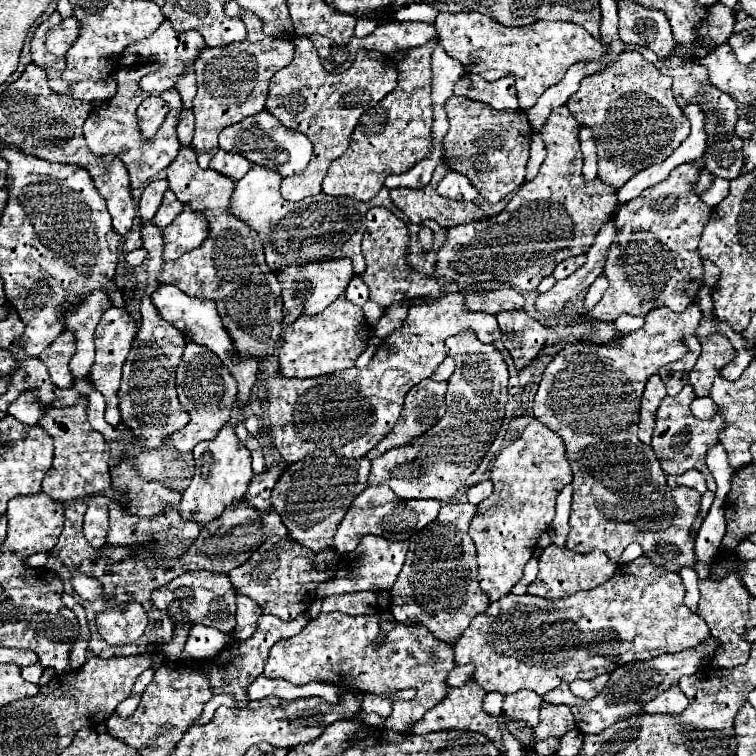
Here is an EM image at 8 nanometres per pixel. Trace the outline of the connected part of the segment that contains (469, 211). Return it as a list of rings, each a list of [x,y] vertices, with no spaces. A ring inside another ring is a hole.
[[[439,164],[435,168],[435,174],[433,174],[429,186],[425,186],[425,190],[397,188],[397,190],[393,190],[389,194],[389,198],[409,218],[409,222],[413,222],[413,224],[421,224],[425,220],[435,220],[443,228],[449,228],[449,226],[459,226],[459,224],[467,224],[467,222],[485,222],[487,214],[475,202],[457,202],[457,200],[449,200],[449,198],[443,198],[443,196],[437,194],[437,184],[447,172],[449,172],[449,168],[445,164]]]

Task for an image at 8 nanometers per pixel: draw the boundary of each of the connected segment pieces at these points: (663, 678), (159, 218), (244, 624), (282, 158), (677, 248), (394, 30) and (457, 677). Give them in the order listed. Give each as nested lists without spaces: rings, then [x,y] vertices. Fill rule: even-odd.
[[[709,636],[705,642],[701,642],[693,650],[683,650],[683,652],[677,652],[677,654],[663,654],[663,656],[657,656],[653,660],[629,662],[625,666],[619,666],[611,674],[605,690],[599,694],[599,698],[593,698],[593,700],[581,700],[581,698],[573,696],[569,684],[561,684],[557,690],[551,690],[549,694],[543,694],[541,698],[549,704],[567,704],[569,710],[575,716],[577,728],[583,734],[599,734],[605,728],[619,722],[619,714],[627,714],[627,712],[633,712],[633,710],[639,712],[641,706],[645,702],[653,700],[653,696],[657,696],[661,690],[669,690],[671,686],[677,686],[681,676],[691,676],[699,668],[703,668],[705,664],[711,664],[711,660],[717,652],[717,646],[719,646],[719,640]]]
[[[167,190],[167,192],[165,192],[165,198],[163,198],[163,204],[159,206],[159,210],[157,210],[153,222],[155,222],[159,228],[165,228],[165,226],[169,226],[169,224],[175,220],[175,216],[181,214],[181,212],[183,212],[183,204],[177,200],[177,196],[175,196],[171,190]]]
[[[237,594],[237,628],[233,632],[233,638],[237,642],[247,640],[257,630],[257,620],[263,614],[263,610],[243,594]]]
[[[263,110],[263,114],[255,114],[253,118],[245,118],[239,124],[233,124],[229,128],[225,128],[219,134],[219,148],[225,152],[235,152],[241,154],[243,158],[247,158],[251,164],[259,164],[271,170],[277,170],[283,178],[291,176],[291,174],[299,174],[305,170],[305,166],[311,160],[313,148],[311,142],[305,134],[297,132],[297,130],[289,130],[285,128],[277,118],[273,118],[267,110]]]
[[[681,164],[671,170],[669,178],[665,182],[659,182],[657,186],[651,186],[649,190],[643,190],[641,196],[633,198],[625,206],[619,208],[615,214],[615,238],[613,246],[609,250],[609,258],[605,262],[605,278],[609,278],[609,288],[605,290],[603,298],[597,306],[593,306],[585,318],[593,320],[605,320],[613,322],[621,314],[633,314],[633,316],[647,316],[653,308],[667,306],[675,312],[685,310],[701,288],[701,256],[697,252],[699,238],[703,234],[705,224],[711,218],[711,208],[701,202],[701,198],[693,192],[693,186],[697,184],[701,174],[701,166],[695,164]]]
[[[389,22],[377,26],[367,38],[353,38],[349,44],[351,54],[355,56],[359,50],[377,50],[393,56],[397,50],[423,46],[431,40],[437,40],[437,30],[433,24],[423,22]]]
[[[467,664],[467,666],[455,666],[455,668],[449,672],[447,684],[449,684],[449,686],[463,686],[463,684],[467,684],[471,678],[473,678],[473,666],[471,666],[471,664]]]

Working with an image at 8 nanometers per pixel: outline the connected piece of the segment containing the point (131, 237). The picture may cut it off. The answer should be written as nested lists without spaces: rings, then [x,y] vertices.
[[[135,230],[135,232],[129,232],[129,234],[125,236],[121,250],[123,250],[123,254],[129,254],[129,252],[141,248],[141,246],[143,246],[143,242],[141,242],[141,232]]]

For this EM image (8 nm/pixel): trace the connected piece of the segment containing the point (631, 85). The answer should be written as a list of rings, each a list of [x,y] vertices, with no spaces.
[[[625,50],[617,62],[587,76],[567,106],[579,126],[593,130],[597,142],[599,180],[621,188],[633,174],[663,162],[689,136],[689,120],[671,92],[673,80],[663,76],[639,52]]]

